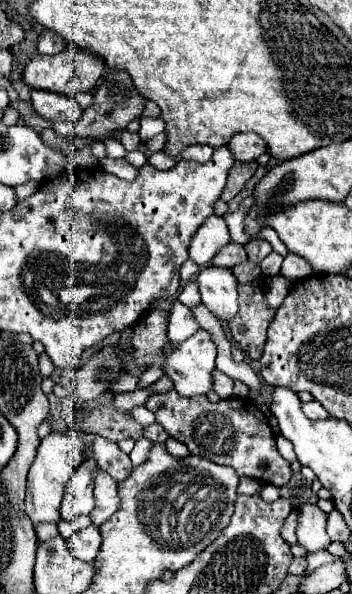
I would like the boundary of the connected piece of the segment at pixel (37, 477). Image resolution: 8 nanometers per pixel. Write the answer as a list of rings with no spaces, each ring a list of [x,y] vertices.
[[[48,434],[38,448],[38,456],[28,472],[26,482],[26,514],[28,518],[38,522],[58,522],[60,520],[60,504],[64,498],[64,490],[68,480],[72,478],[76,466],[84,456],[84,444],[80,442],[80,434]]]

